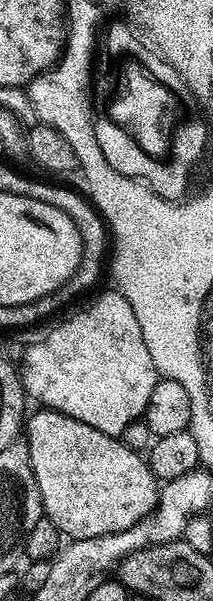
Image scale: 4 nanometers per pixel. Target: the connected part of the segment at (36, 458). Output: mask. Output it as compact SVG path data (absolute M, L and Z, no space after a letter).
M39 407L36 410L36 413L32 417L30 414L25 421L25 440L31 470L41 491L43 512L58 527L64 538L80 541L93 539L97 535L125 531L133 527L133 523L149 515L159 497L161 485L151 474L150 464L140 454L130 450L122 439L105 435L89 427L89 423L81 423L55 409Z

